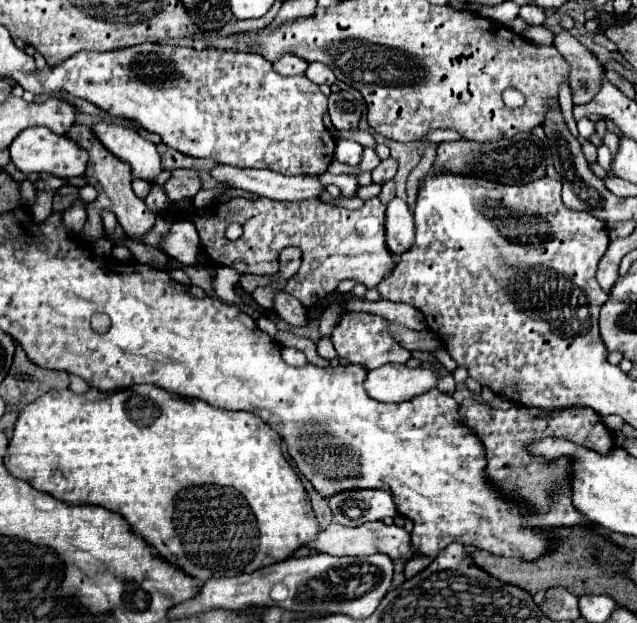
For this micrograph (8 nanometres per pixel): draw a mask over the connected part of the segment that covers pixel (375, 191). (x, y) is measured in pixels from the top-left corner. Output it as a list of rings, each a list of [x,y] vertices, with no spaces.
[[[372,183],[368,186],[359,186],[357,189],[357,196],[366,201],[373,197],[377,197],[381,191],[381,185]]]

